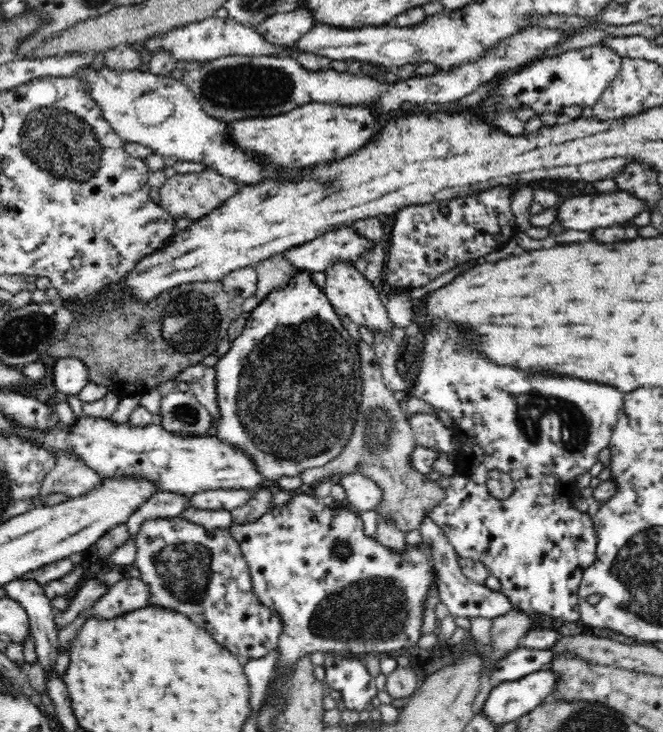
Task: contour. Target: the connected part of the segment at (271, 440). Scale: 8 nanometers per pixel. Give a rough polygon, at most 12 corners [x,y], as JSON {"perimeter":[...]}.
{"perimeter":[[313,273],[215,364],[217,437],[272,482],[322,467],[363,397]]}

